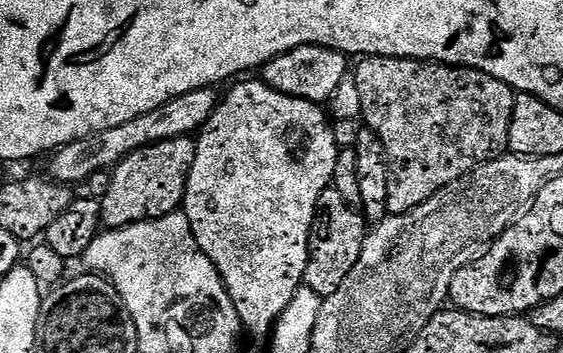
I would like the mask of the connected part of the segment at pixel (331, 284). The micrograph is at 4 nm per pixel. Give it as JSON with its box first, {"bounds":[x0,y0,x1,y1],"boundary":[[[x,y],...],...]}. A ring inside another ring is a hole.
{"bounds":[304,187,366,297],"boundary":[[[328,187],[319,197],[313,228],[309,234],[309,260],[305,270],[304,286],[318,297],[335,293],[335,289],[339,289],[339,285],[347,281],[347,273],[355,269],[355,261],[359,261],[359,253],[363,253],[366,234],[364,214],[358,208],[347,205],[342,194],[334,187]]]}

